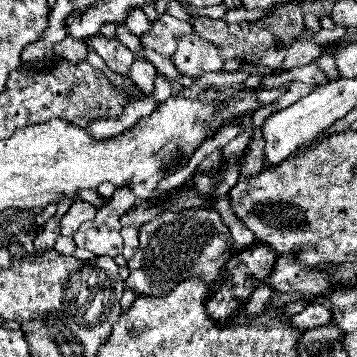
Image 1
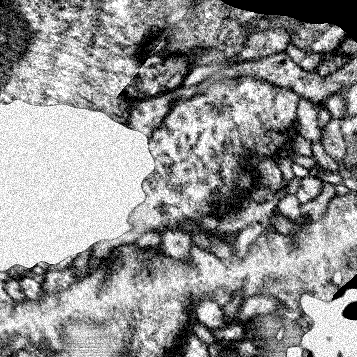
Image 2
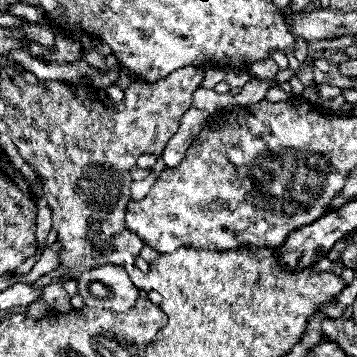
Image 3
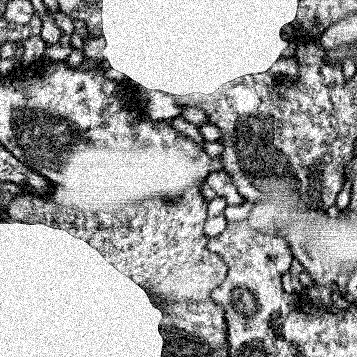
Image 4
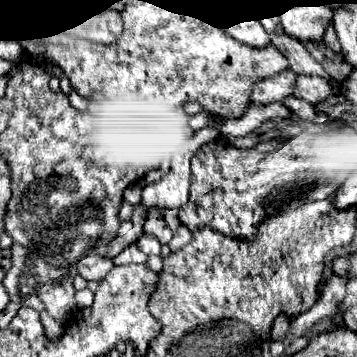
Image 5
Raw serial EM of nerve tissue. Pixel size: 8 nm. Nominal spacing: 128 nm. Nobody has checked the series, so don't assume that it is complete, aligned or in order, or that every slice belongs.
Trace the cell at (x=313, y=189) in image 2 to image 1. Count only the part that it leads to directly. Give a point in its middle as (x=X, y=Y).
(x=196, y=56)

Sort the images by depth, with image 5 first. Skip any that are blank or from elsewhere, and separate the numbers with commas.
5, 4, 3, 2, 1

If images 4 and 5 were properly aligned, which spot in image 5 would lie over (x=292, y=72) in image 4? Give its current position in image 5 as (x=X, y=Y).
(x=53, y=102)

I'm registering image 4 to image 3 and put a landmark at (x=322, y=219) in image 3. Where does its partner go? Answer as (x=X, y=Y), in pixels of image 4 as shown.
(x=25, y=168)

